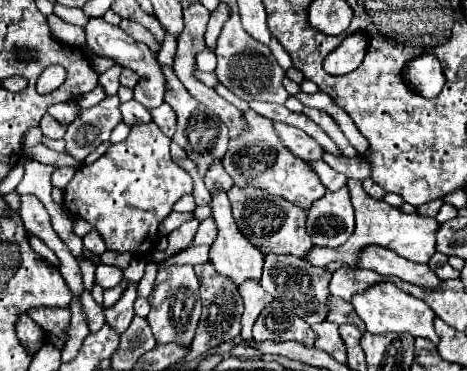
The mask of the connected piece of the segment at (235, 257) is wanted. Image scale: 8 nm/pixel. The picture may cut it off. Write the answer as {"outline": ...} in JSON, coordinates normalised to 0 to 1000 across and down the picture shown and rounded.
{"outline":[[[478,512],[456,518],[456,539],[452,539],[452,566],[456,566],[456,593],[469,609],[469,631],[465,647],[456,652],[452,668],[452,712],[460,717],[460,728],[473,744],[486,744],[503,771],[516,771],[525,755],[559,755],[559,728],[563,728],[563,685],[546,668],[533,663],[533,647],[507,620],[507,604],[495,582],[495,555],[490,555],[490,534]]]}

